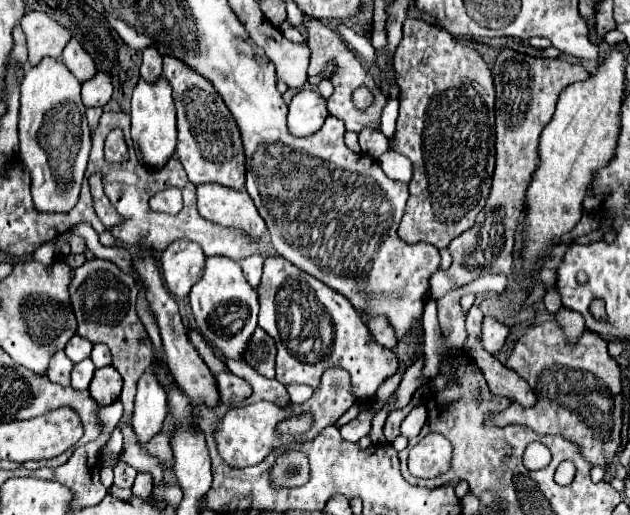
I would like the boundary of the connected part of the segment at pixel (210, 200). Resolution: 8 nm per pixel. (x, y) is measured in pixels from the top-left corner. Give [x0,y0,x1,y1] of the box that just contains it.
[198,184,266,238]

